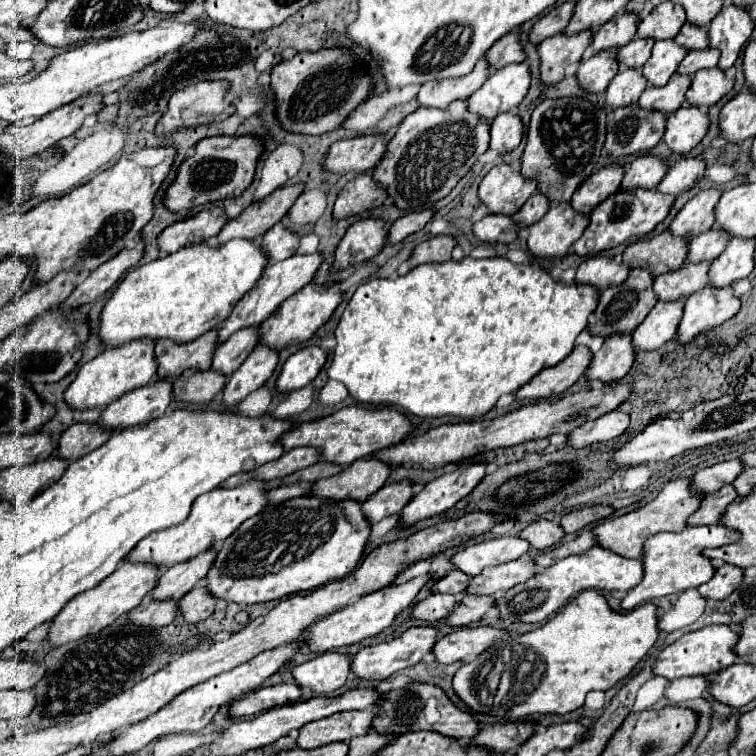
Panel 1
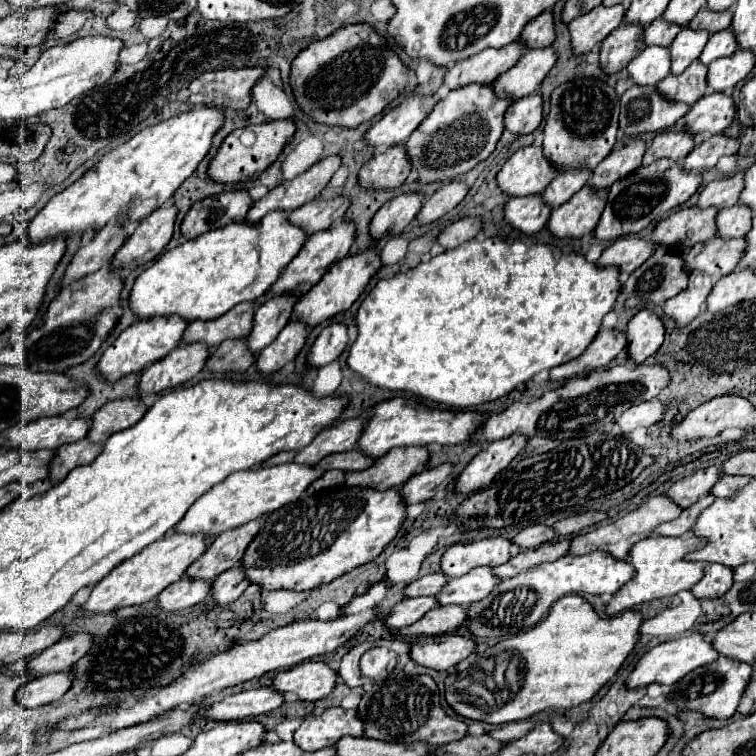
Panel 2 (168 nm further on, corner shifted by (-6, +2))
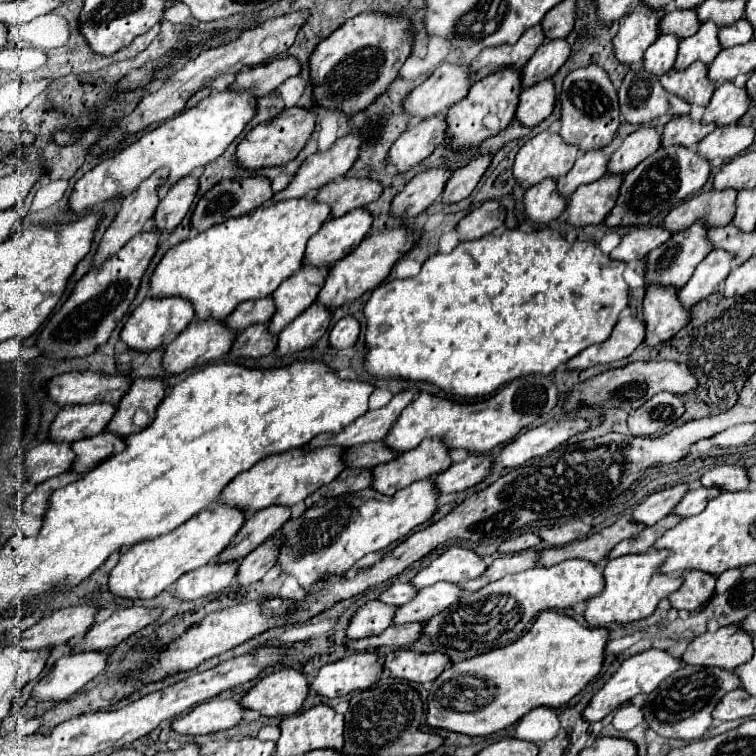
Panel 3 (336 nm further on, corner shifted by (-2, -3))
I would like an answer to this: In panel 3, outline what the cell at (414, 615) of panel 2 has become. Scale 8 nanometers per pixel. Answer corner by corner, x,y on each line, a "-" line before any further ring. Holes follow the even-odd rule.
380,601
364,603
348,621
346,637
348,639
364,639
370,635
380,635
388,625
392,625
392,615
396,607
388,607

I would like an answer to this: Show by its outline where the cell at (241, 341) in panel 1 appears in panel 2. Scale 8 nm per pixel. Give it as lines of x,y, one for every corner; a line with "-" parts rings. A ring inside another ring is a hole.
290,294
276,296
256,310
252,332
246,338
248,350
252,354
258,354
262,348
266,348
278,336
278,332
288,324
288,316
296,300
298,296

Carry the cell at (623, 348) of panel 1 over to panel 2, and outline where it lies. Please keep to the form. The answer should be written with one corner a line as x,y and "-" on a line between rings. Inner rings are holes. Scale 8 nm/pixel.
642,308
626,326
628,340
628,362
642,364
648,356
652,356
664,340
664,324
650,310

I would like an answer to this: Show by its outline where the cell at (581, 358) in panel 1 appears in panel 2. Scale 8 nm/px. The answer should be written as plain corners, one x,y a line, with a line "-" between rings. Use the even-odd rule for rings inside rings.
600,330
592,340
592,346
576,358
576,362
568,362
568,366
556,366
550,370
550,380
570,380
574,376
586,376
592,370
598,370
612,362
626,348
624,332
616,330

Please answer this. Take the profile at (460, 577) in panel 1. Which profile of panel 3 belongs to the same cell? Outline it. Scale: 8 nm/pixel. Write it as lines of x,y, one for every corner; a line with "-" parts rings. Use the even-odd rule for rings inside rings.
392,583
384,593
378,595
378,601
400,607
400,605
408,603
408,599
412,599
412,595
416,595
416,587
412,587
410,583

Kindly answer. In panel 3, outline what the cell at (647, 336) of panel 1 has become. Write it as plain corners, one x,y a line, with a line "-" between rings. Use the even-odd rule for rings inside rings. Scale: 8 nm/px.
724,249
712,251
696,267
692,279
680,289
678,299
684,303
684,307
694,307
700,299
716,291
716,287
728,277
732,265
734,265
734,255
730,251
724,251

